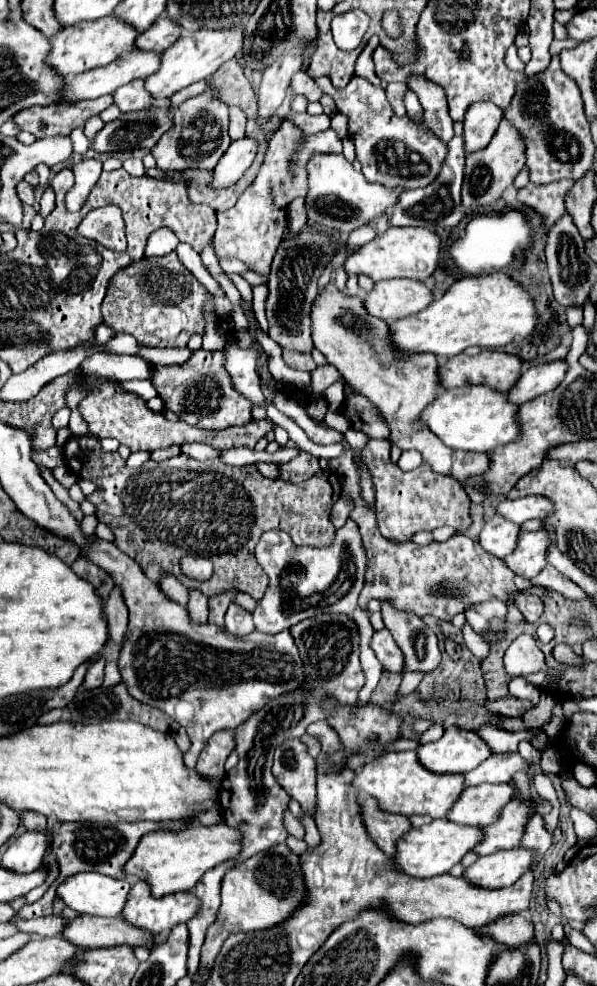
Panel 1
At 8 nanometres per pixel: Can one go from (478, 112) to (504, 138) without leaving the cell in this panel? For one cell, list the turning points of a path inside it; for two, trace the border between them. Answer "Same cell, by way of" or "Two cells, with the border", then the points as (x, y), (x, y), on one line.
Two cells, with the border (466, 154), (485, 149), (491, 142), (493, 135), (497, 132), (502, 116), (504, 116)

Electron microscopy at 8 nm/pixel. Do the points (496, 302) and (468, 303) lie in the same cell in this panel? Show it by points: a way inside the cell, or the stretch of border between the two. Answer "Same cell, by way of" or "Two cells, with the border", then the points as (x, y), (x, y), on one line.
Same cell, by way of (494, 303)

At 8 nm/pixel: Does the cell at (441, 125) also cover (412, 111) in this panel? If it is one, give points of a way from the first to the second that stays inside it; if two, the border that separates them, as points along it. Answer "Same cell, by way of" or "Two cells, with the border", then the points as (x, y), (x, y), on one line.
Two cells, with the border (408, 90), (414, 91), (417, 94), (417, 97), (419, 98), (419, 101), (421, 102), (421, 105), (424, 109), (425, 120)

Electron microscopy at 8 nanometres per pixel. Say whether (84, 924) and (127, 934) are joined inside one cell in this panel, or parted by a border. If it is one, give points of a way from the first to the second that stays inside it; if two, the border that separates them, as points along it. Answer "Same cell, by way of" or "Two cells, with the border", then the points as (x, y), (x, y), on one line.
Same cell, by way of (105, 932)

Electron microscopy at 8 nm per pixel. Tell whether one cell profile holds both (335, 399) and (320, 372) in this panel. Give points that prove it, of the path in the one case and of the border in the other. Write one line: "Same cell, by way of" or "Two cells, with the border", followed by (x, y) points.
Two cells, with the border (322, 396), (324, 392), (335, 381), (338, 381), (340, 378), (342, 378)

